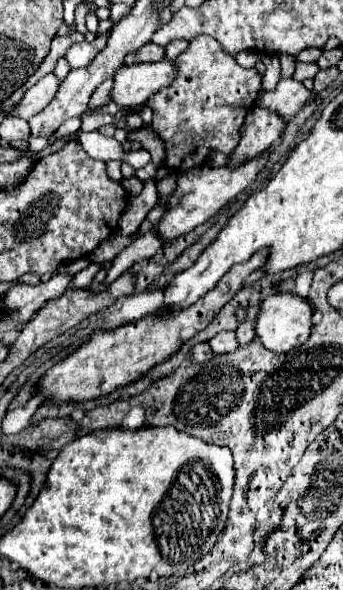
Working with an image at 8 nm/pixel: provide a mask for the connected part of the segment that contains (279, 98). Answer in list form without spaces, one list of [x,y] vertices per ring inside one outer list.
[[[282,78],[274,90],[264,90],[262,94],[258,94],[256,106],[276,112],[284,120],[292,120],[294,114],[310,98],[310,94],[312,92],[306,90],[302,82],[296,82],[294,78]]]

